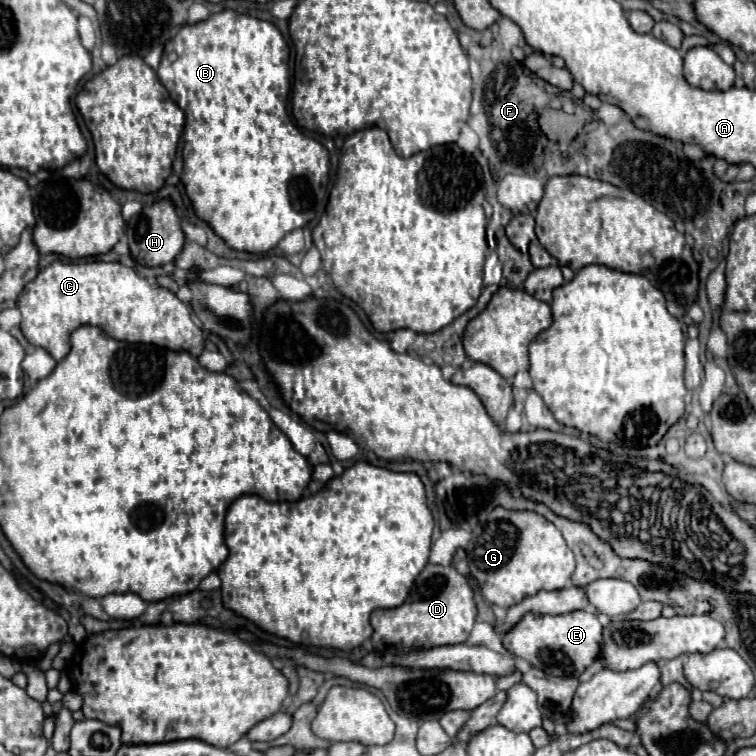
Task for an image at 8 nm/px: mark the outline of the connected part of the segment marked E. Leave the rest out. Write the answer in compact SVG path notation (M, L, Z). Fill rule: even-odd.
M572 611L566 615L534 615L528 613L522 621L502 637L504 647L516 657L526 659L536 669L548 675L580 675L602 653L602 623L596 613ZM562 653L562 655L556 655Z

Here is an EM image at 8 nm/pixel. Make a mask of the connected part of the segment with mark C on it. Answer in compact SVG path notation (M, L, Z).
M60 260L50 263L42 269L36 279L32 279L22 295L18 297L18 309L22 313L22 333L24 337L36 345L46 349L56 361L64 359L70 351L70 335L74 329L82 325L96 325L106 335L118 341L128 343L150 343L158 347L168 347L172 351L188 351L198 357L204 351L204 333L198 325L194 325L190 309L170 291L158 285L150 285L146 279L138 277L138 273L120 262L81 261L62 263Z

